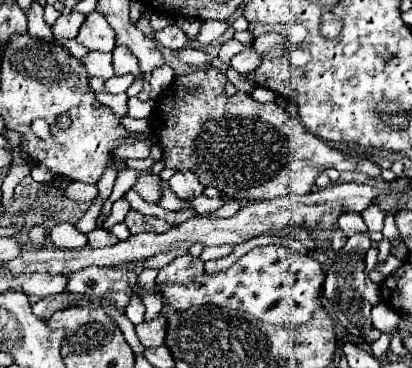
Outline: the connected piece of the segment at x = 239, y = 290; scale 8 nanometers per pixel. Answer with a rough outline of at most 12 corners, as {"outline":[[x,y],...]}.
{"outline":[[255,247],[227,271],[153,285],[175,313],[237,309],[299,327],[323,307],[321,263]]}

